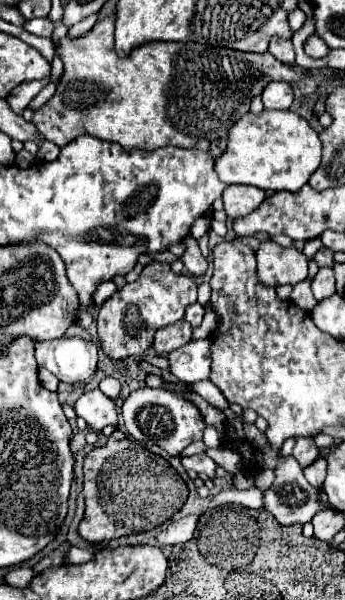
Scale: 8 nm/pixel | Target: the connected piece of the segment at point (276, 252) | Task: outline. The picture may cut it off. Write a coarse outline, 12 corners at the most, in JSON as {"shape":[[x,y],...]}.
{"shape":[[263,241],[257,275],[265,285],[299,283],[309,259],[295,247]]}

